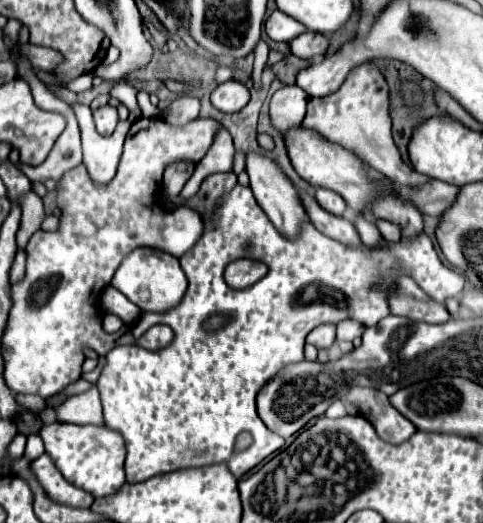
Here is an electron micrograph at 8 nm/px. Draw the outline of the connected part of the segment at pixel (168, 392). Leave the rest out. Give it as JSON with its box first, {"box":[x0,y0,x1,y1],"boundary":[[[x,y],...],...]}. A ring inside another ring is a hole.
{"box":[97,183,465,483],"boundary":[[[239,183],[219,201],[213,217],[205,221],[203,237],[179,261],[189,279],[189,289],[183,301],[169,313],[143,313],[135,323],[135,339],[139,339],[153,325],[169,325],[175,333],[173,341],[157,351],[149,351],[139,345],[119,345],[107,353],[105,365],[97,379],[105,427],[119,431],[125,437],[125,471],[129,483],[139,483],[153,475],[177,469],[205,467],[215,463],[227,463],[229,471],[241,479],[265,457],[285,445],[283,437],[277,437],[277,433],[269,431],[265,423],[257,419],[255,395],[279,369],[305,359],[303,345],[311,329],[321,323],[339,323],[347,317],[357,319],[365,327],[375,325],[379,319],[389,315],[387,291],[379,289],[379,285],[393,283],[395,275],[399,273],[415,279],[425,293],[441,303],[449,297],[459,297],[465,287],[465,277],[441,263],[431,239],[425,233],[411,241],[387,243],[387,249],[351,249],[325,237],[311,223],[305,223],[299,239],[291,241],[281,237],[281,233],[273,227],[269,217],[257,205],[253,191],[249,187],[241,187]],[[243,257],[265,263],[269,271],[263,279],[247,289],[231,289],[223,279],[225,265]],[[213,315],[229,317],[229,321],[221,329],[207,331],[203,323]],[[241,431],[249,431],[253,435],[253,445],[241,453],[235,453],[235,437]]]}

